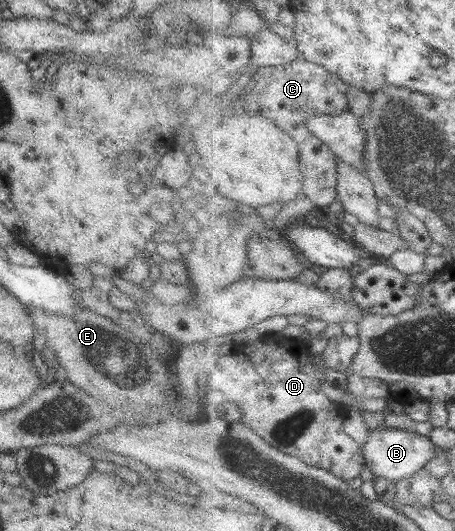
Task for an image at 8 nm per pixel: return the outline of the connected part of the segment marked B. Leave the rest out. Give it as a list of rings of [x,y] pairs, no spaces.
[[[386,427],[380,430],[371,430],[367,442],[364,442],[361,448],[366,467],[374,473],[374,476],[387,478],[390,484],[395,484],[414,475],[438,454],[435,444],[431,442],[428,435],[420,435],[410,429]]]

